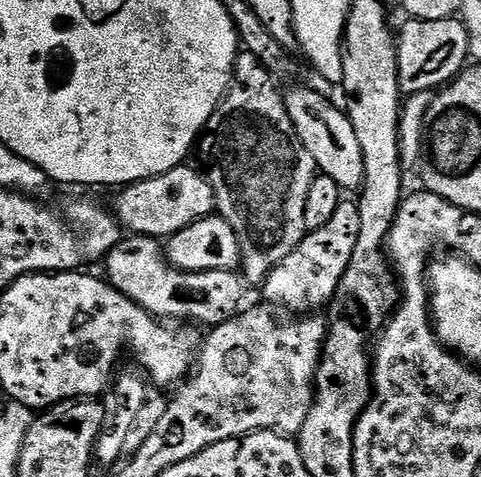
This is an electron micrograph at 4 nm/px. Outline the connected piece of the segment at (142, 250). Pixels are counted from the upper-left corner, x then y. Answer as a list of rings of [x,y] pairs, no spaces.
[[[125,235],[108,251],[102,267],[108,271],[106,279],[113,288],[118,289],[126,298],[130,298],[130,302],[142,306],[142,310],[146,310],[161,322],[187,322],[192,326],[205,326],[204,324],[215,326],[232,319],[242,308],[240,299],[244,296],[245,285],[235,271],[184,272],[170,263],[166,255],[165,245],[155,236]]]

